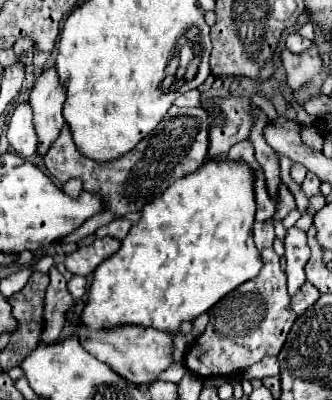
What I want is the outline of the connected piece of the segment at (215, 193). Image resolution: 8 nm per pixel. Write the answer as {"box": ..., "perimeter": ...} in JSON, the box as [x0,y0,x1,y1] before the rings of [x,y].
{"box":[80,160,262,350],"perimeter":[[[208,160],[194,174],[176,180],[160,198],[154,198],[144,206],[140,220],[130,228],[122,246],[112,258],[106,258],[94,270],[94,278],[88,290],[88,302],[80,314],[80,322],[88,330],[110,330],[116,326],[152,326],[174,336],[178,350],[188,350],[194,336],[182,334],[180,324],[192,322],[200,314],[208,312],[230,290],[258,276],[262,268],[260,252],[252,240],[254,224],[254,172],[244,162]]]}

